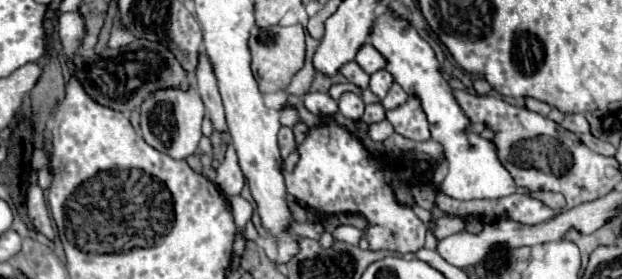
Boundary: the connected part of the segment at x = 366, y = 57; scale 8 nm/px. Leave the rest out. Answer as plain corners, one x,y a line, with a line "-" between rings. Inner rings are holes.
364,43
358,53
356,53
356,59
354,59
368,75
370,73
376,73
378,69
382,69
386,65
386,59
370,45
370,43

